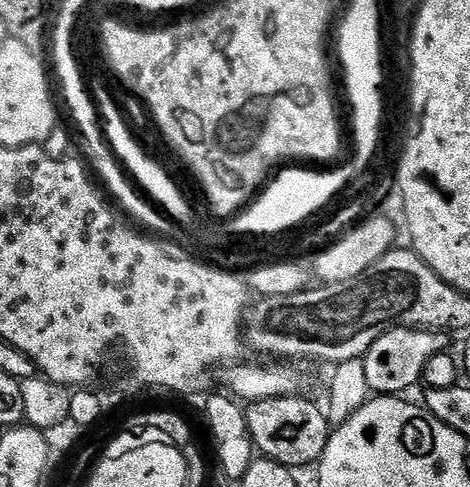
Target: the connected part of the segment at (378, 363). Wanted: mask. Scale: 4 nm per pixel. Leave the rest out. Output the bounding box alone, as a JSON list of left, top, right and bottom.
[361,328,447,394]

